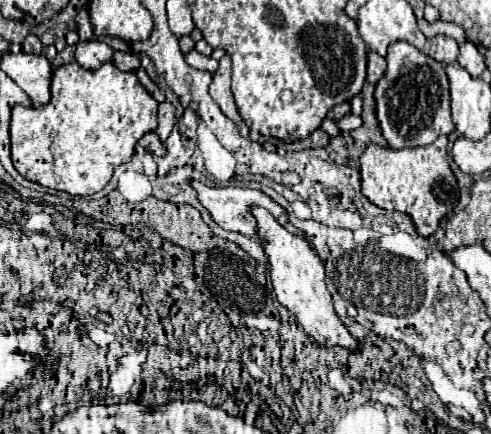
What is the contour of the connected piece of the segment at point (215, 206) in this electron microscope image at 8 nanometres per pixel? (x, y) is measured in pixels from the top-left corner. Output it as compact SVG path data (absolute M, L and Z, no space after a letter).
M190 180L190 186L196 190L200 204L210 212L212 220L220 228L240 232L250 238L256 236L256 220L248 210L252 204L270 210L274 218L284 214L284 210L260 190L218 188L218 186L206 186L198 180Z

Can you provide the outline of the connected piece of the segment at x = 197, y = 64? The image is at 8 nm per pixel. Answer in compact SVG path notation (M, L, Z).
M196 50L186 54L186 62L196 70L206 70L206 72L216 72L216 68L218 68L218 62L212 56L202 56Z

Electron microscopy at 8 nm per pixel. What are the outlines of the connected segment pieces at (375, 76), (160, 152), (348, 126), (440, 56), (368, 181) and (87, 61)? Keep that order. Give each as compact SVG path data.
M368 50L368 82L376 84L386 72L386 60L376 54L374 50Z
M156 132L144 134L144 136L140 138L140 146L144 146L146 150L150 150L150 152L156 154L156 156L164 156L164 154L166 154L166 148L164 148L164 144L160 142L160 138L158 138Z
M346 114L346 116L342 116L342 118L338 118L336 120L336 126L344 132L344 130L354 130L354 128L358 128L362 124L362 120L358 118L358 116L354 116L354 114Z
M438 34L438 36L428 40L428 56L432 56L434 60L438 60L442 64L456 62L456 58L458 58L458 44L456 44L454 38Z
M448 136L424 148L382 148L370 144L360 156L362 194L384 210L404 212L412 218L416 232L424 238L436 232L438 222L458 204L458 184L448 166Z
M80 42L76 48L76 60L80 66L88 70L98 70L102 64L112 62L114 58L114 48L108 46L106 42Z

